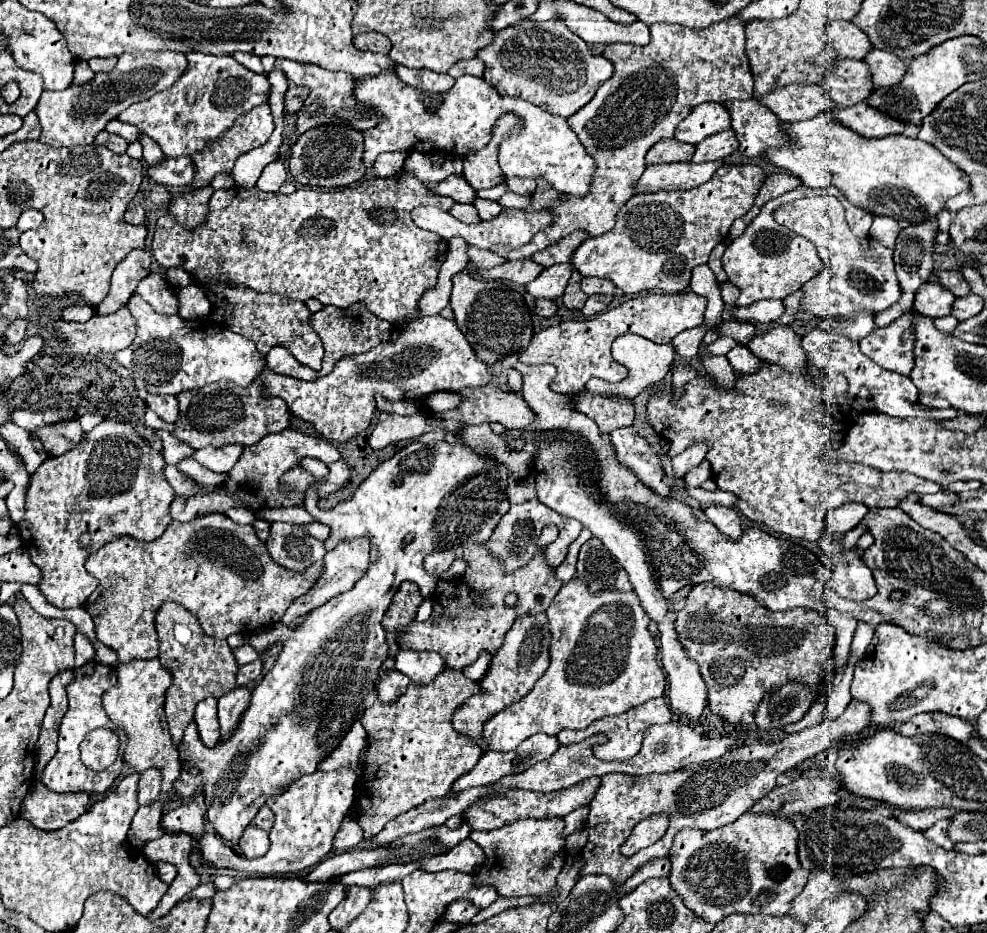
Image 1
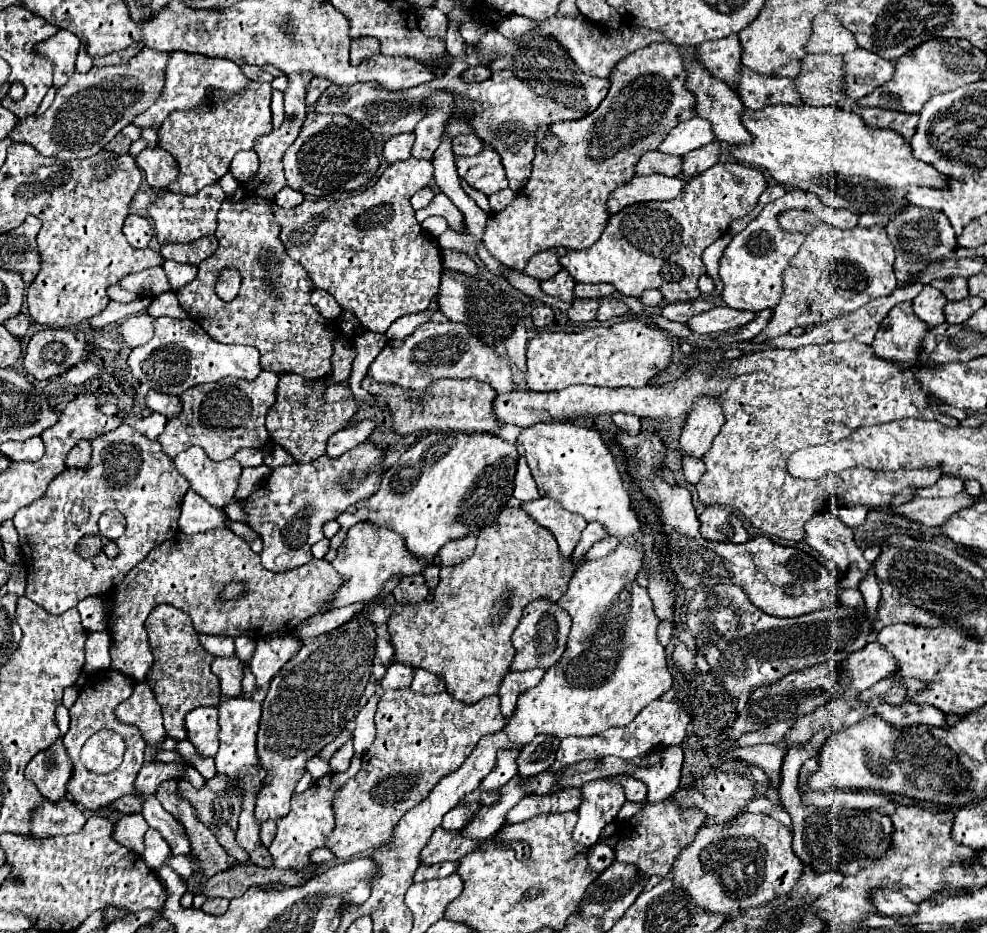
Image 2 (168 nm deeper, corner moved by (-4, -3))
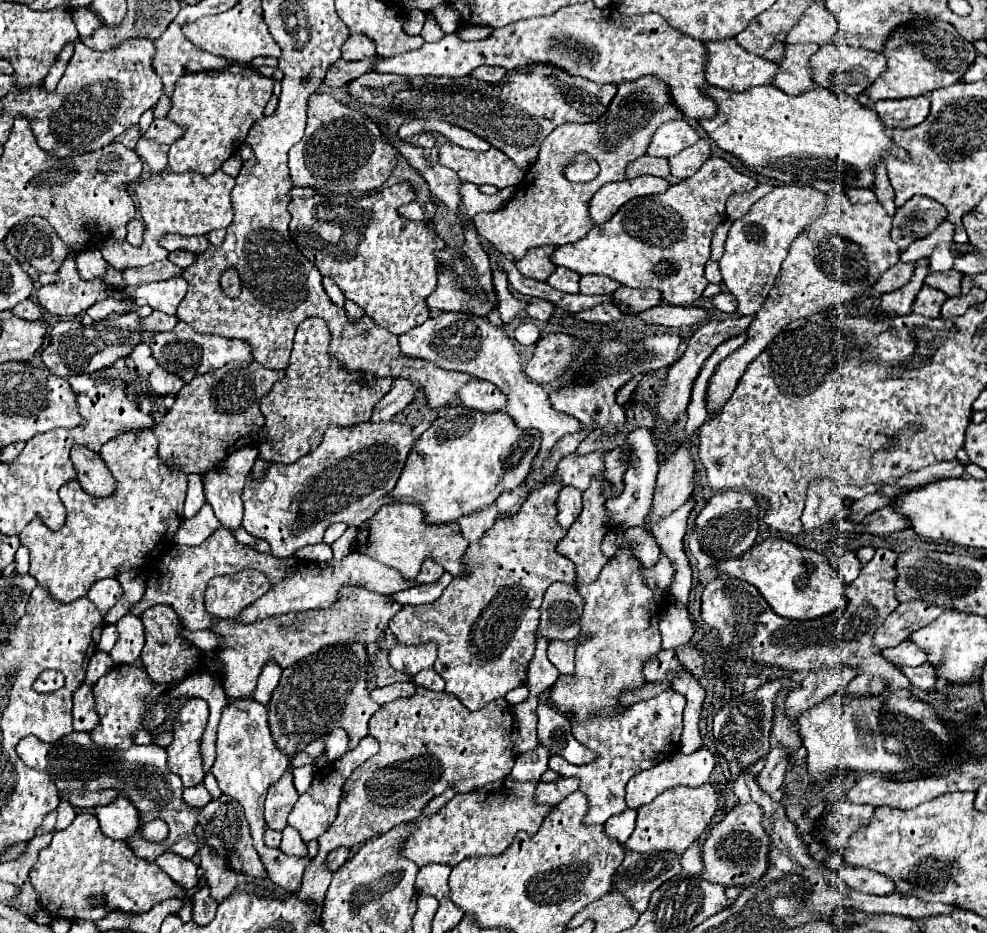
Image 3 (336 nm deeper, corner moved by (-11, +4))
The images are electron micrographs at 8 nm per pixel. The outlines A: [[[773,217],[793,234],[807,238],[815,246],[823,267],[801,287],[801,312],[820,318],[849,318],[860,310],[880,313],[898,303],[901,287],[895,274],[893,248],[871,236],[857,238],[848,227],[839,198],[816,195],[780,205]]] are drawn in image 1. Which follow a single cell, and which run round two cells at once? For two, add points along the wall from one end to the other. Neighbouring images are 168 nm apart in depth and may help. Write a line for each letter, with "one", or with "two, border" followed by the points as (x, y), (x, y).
A: one

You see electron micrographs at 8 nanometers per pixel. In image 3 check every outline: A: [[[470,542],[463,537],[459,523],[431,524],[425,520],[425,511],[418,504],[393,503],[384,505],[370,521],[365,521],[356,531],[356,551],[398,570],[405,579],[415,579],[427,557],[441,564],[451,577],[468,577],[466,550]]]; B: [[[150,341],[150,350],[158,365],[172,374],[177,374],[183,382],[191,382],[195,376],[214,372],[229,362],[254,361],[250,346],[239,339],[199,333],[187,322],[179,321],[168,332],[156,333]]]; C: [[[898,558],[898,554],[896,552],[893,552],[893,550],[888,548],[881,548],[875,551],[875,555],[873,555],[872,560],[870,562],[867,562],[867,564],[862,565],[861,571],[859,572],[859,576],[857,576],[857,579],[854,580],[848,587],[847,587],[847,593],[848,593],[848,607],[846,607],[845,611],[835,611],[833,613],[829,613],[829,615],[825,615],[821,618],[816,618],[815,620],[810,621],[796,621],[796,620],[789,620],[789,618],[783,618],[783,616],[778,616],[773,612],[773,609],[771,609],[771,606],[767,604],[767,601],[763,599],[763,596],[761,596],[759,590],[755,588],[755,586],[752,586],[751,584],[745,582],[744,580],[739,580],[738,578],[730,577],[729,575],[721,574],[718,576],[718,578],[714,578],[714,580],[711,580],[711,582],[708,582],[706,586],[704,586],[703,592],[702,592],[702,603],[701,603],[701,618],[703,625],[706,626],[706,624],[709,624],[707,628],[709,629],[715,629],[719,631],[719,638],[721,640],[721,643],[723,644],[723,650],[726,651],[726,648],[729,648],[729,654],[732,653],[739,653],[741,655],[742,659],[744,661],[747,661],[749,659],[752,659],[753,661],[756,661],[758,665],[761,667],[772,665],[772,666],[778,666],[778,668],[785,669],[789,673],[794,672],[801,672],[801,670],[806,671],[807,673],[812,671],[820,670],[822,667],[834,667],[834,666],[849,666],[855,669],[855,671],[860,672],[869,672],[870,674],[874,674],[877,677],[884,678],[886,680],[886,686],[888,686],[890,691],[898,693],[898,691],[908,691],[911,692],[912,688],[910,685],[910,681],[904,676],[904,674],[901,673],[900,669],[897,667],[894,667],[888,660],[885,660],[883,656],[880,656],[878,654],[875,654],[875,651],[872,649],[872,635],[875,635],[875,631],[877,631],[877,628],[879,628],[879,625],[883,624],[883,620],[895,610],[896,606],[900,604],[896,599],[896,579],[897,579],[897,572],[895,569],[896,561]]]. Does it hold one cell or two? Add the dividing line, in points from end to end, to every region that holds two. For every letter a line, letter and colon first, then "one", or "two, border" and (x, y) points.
A: one
B: one
C: one

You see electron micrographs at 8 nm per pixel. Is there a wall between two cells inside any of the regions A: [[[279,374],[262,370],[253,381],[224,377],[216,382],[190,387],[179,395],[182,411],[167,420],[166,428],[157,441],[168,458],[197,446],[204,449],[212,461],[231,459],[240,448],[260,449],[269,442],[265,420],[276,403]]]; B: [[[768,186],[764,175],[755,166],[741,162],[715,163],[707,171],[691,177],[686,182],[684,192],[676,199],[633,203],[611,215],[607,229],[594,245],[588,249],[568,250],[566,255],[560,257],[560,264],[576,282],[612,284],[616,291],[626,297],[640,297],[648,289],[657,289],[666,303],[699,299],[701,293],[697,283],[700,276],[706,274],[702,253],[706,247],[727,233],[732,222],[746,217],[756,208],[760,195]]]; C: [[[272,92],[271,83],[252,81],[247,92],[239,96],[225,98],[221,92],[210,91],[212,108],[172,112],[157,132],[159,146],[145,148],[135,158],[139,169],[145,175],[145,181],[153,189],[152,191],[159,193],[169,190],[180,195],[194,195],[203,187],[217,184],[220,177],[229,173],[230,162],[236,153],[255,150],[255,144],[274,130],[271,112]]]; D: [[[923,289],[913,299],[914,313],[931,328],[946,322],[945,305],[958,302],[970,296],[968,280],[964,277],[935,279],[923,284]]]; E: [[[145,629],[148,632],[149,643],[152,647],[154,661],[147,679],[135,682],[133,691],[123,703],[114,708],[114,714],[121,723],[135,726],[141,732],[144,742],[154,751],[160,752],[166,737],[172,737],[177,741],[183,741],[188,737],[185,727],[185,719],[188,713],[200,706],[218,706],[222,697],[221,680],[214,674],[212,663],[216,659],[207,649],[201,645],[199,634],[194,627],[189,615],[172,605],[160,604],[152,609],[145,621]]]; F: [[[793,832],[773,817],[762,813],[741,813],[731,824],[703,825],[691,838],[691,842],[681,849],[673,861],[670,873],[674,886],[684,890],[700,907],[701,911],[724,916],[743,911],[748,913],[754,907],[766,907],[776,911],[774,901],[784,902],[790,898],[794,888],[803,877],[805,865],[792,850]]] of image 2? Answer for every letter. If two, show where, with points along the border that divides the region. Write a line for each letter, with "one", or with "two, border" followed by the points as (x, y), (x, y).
A: one
B: one
C: two, border (159, 146), (164, 148), (173, 157), (179, 169), (176, 180), (168, 189)
D: two, border (928, 284), (935, 286), (947, 298), (948, 302)
E: two, border (147, 679), (161, 709), (162, 723), (168, 736)
F: one

